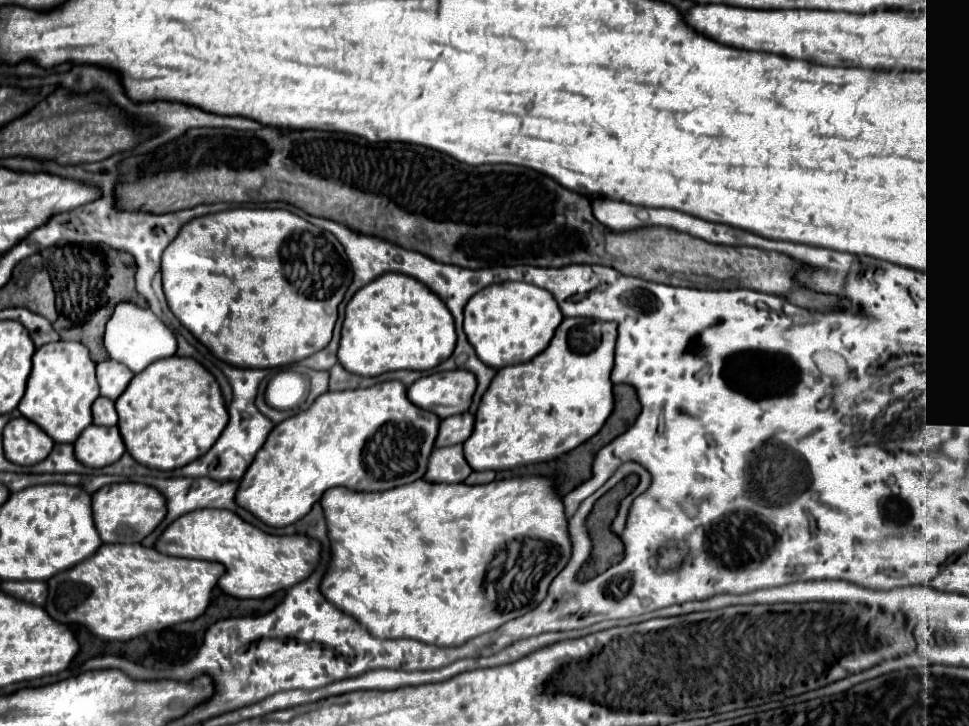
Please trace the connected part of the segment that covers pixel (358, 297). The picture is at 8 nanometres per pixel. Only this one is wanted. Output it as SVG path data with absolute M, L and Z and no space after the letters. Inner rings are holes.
M388 272L360 288L348 302L338 362L358 376L380 376L392 370L424 372L448 360L454 346L454 318L446 304L416 278Z

